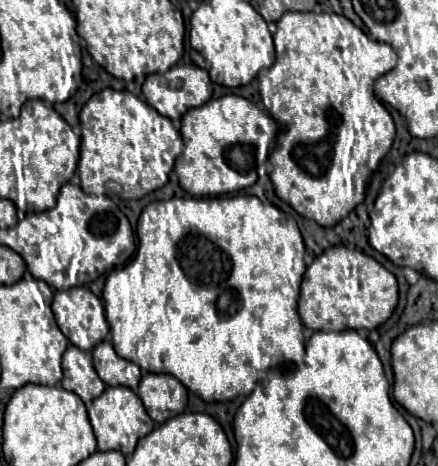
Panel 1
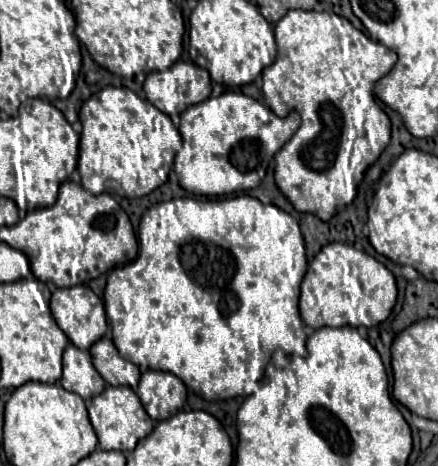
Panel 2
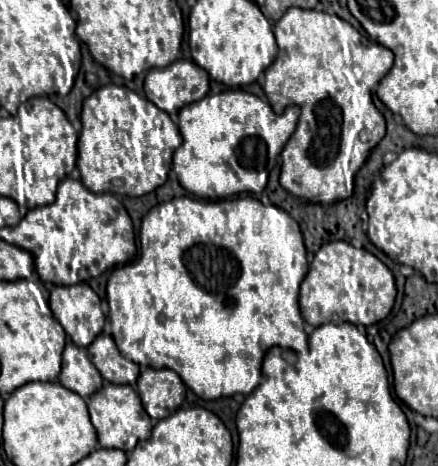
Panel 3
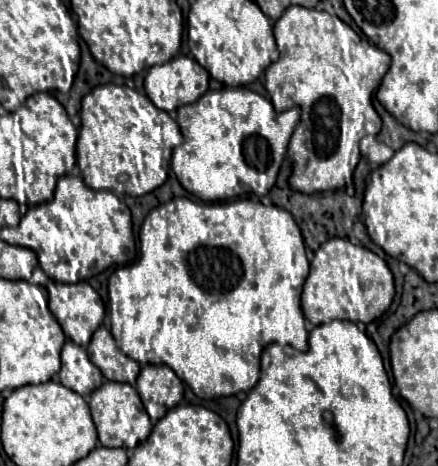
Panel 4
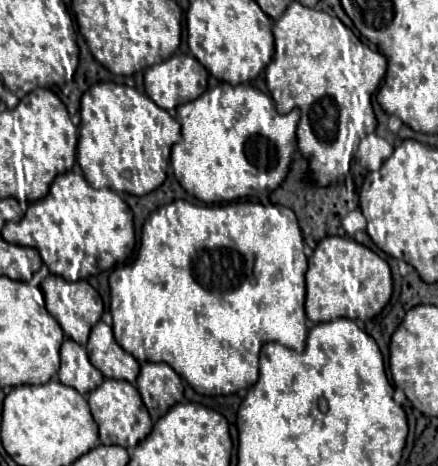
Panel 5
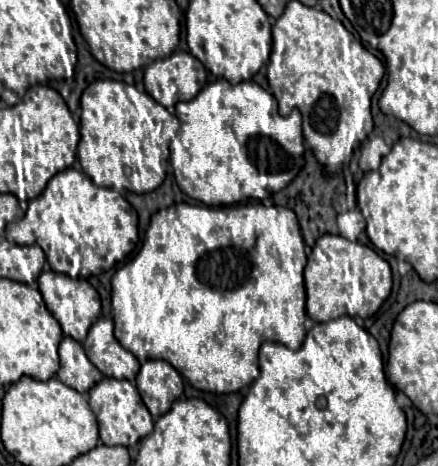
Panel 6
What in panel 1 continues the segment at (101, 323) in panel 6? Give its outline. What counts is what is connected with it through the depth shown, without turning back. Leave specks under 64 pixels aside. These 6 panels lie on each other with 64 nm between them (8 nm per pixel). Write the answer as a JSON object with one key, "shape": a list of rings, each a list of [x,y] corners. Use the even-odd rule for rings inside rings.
{"shape":[[[108,340],[100,342],[94,350],[94,368],[98,372],[98,376],[104,380],[104,384],[108,386],[125,386],[138,391],[139,382],[141,379],[141,370],[135,363],[130,360],[120,358],[112,344]]]}

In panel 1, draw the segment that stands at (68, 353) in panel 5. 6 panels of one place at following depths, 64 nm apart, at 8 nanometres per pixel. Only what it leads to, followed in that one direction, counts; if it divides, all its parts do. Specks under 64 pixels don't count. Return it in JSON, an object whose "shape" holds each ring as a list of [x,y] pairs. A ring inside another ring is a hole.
{"shape":[[[68,346],[68,350],[64,352],[62,370],[62,388],[78,394],[86,404],[90,404],[106,388],[106,384],[98,378],[92,366],[92,354],[76,346]]]}

